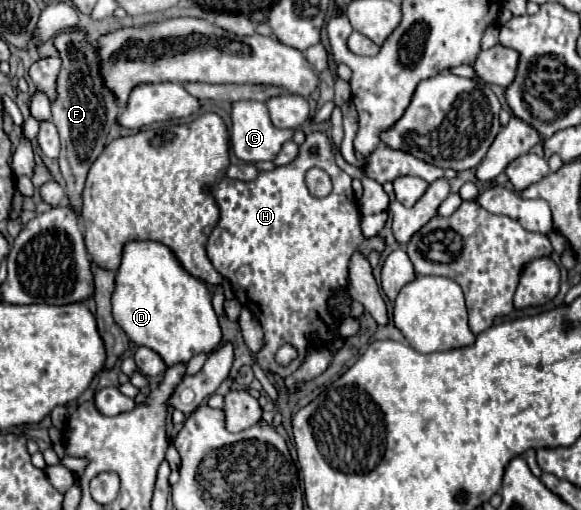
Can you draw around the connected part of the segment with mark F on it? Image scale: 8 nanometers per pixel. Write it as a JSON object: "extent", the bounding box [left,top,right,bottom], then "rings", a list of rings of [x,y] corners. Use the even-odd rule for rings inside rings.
{"extent":[51,31,119,209],"rings":[[[63,31],[55,37],[55,47],[59,49],[59,57],[63,59],[63,67],[57,81],[57,101],[51,105],[53,123],[61,137],[61,155],[59,167],[67,181],[67,195],[69,203],[79,209],[81,205],[81,191],[85,185],[85,177],[93,161],[101,155],[105,147],[107,133],[111,125],[117,121],[119,107],[115,105],[115,97],[103,87],[99,79],[97,55],[95,47],[85,41],[85,37],[77,31]]]}

